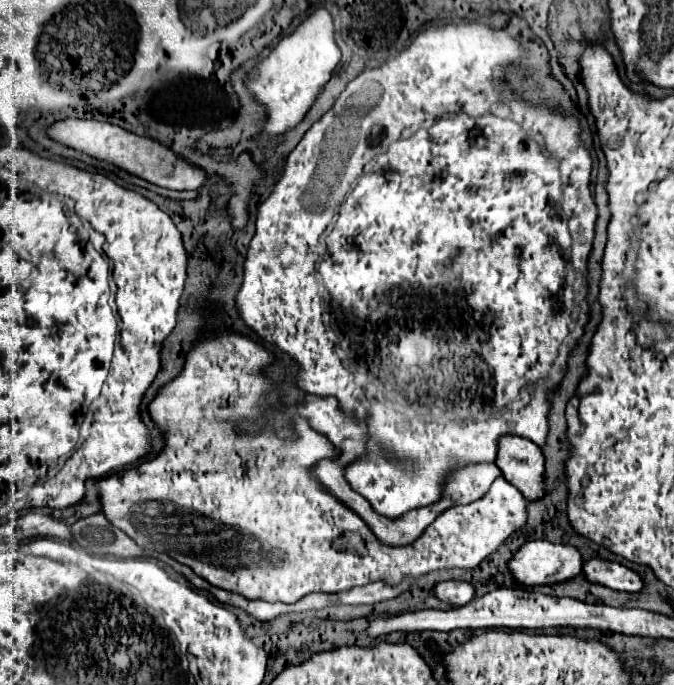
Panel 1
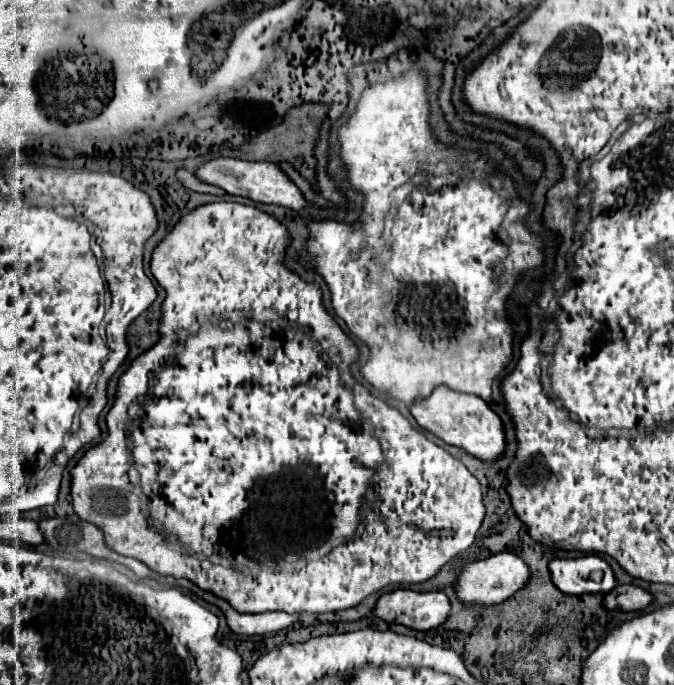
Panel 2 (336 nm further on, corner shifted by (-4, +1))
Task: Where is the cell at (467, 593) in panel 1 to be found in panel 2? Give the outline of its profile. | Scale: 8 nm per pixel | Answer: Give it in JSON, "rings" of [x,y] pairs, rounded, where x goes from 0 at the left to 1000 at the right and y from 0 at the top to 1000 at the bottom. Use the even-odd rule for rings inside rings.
{"rings":[[[586,861],[556,879],[553,896],[571,908],[598,911],[613,920],[639,920],[666,899],[666,876],[657,864]]]}

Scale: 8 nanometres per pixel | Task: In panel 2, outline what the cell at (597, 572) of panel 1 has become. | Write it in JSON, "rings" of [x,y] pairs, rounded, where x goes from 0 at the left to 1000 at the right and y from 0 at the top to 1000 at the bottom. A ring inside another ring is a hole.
{"rings":[[[889,812],[823,815],[815,823],[820,853],[838,867],[901,867],[912,855],[909,835]]]}

